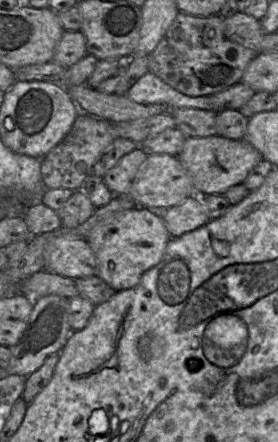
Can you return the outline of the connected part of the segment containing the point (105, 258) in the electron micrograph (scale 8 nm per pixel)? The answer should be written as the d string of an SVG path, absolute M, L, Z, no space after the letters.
M135 207L113 214L92 229L87 242L97 261L97 276L116 292L135 287L147 270L157 265L163 258L171 236L160 212Z

